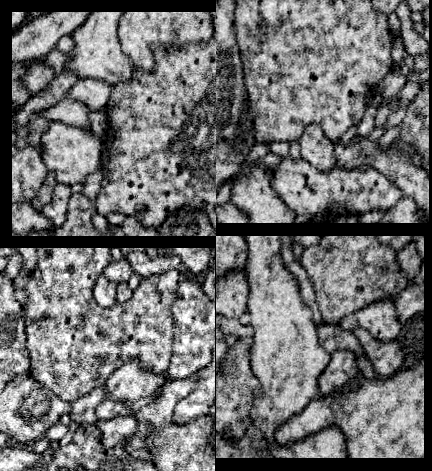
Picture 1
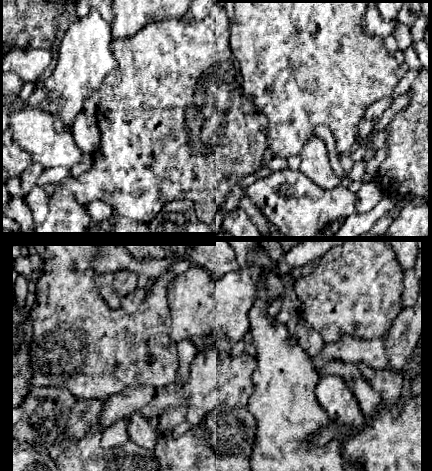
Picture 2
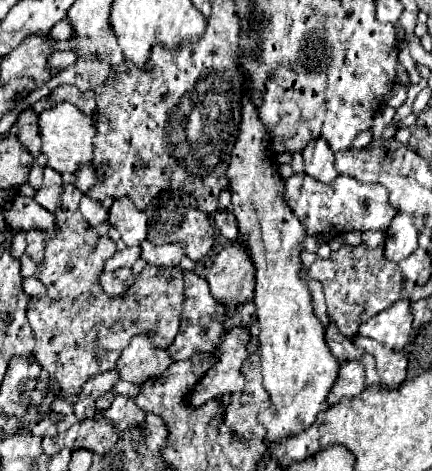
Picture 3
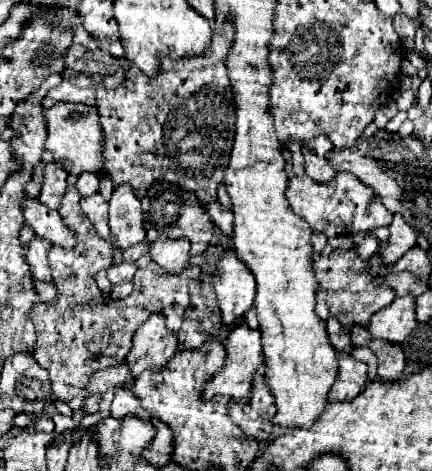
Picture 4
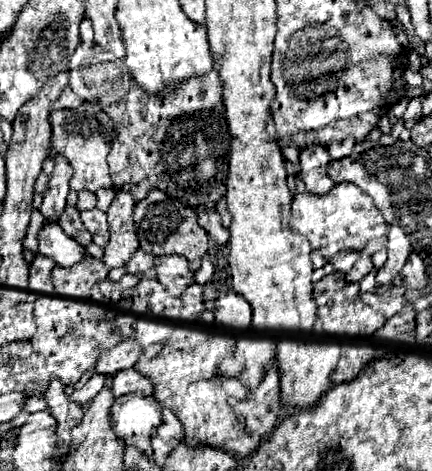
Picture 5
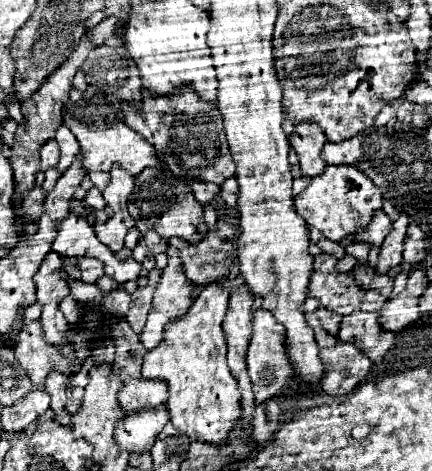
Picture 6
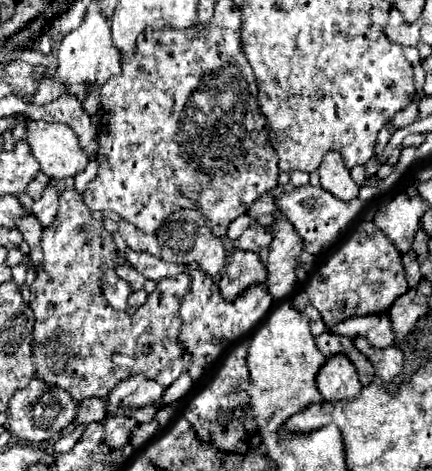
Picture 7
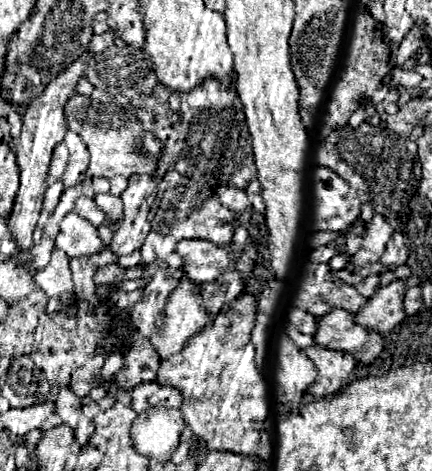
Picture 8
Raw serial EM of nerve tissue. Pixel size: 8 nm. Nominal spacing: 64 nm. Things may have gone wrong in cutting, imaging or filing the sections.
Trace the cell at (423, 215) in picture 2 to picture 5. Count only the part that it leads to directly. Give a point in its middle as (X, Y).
(399, 247)

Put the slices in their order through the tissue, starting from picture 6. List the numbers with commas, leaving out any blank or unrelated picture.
6, 8, 5, 4, 3, 1, 7, 2

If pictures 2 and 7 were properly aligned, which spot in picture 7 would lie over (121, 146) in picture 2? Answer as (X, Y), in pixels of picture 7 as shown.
(123, 154)

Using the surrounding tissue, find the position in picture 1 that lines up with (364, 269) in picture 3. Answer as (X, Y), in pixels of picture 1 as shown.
(355, 256)

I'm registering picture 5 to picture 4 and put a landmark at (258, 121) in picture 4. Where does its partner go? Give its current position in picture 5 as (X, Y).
(256, 135)

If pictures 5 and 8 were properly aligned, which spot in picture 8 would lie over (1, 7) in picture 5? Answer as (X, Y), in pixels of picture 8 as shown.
(4, 3)

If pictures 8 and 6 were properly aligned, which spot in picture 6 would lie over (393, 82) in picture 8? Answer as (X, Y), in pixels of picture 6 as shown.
(415, 84)

